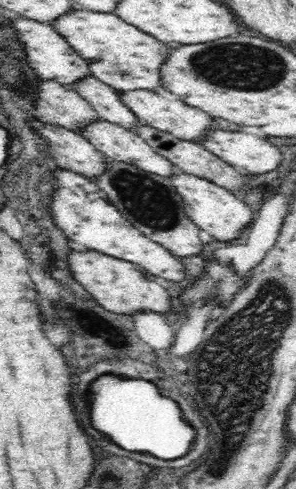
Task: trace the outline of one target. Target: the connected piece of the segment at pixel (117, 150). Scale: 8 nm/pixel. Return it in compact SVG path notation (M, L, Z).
M102 120L94 122L82 135L110 161L113 159L138 164L144 171L172 179L180 173L177 166L153 148L136 132Z

